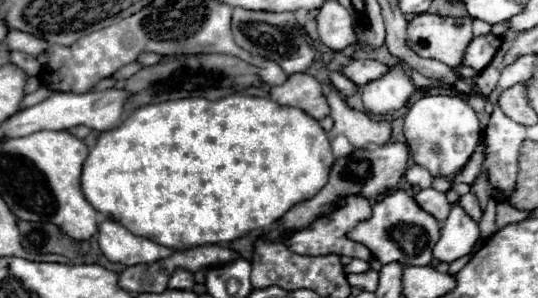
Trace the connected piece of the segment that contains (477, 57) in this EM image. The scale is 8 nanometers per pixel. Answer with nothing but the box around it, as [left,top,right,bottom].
[463,36,495,70]

